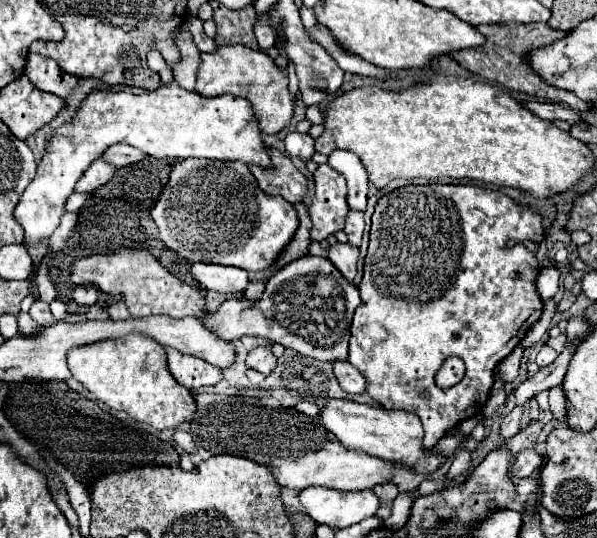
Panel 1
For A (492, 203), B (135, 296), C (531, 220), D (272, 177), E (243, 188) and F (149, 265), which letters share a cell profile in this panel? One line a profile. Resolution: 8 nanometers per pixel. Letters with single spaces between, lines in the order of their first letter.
A C
B F
D
E

